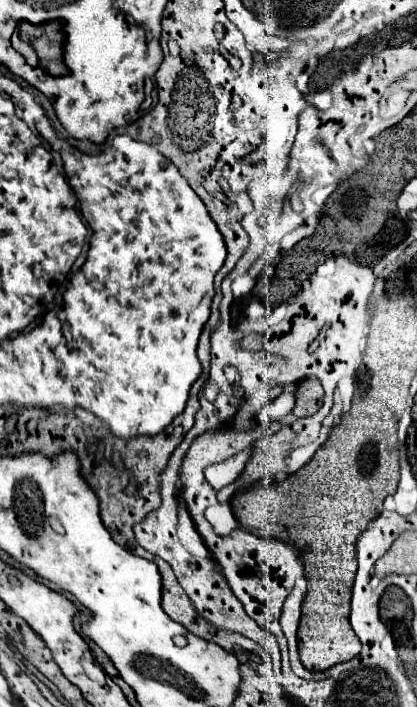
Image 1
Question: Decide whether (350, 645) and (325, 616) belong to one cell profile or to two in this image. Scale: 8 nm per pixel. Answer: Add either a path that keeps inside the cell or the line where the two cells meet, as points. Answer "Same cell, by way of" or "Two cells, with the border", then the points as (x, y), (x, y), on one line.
Same cell, by way of (338, 635)

